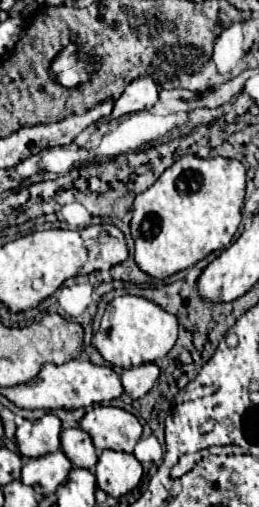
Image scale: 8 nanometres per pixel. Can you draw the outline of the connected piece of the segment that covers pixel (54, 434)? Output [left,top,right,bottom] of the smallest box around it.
[17,413,61,457]

